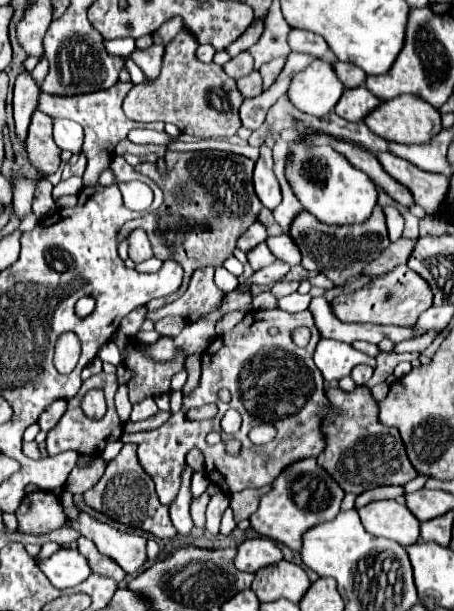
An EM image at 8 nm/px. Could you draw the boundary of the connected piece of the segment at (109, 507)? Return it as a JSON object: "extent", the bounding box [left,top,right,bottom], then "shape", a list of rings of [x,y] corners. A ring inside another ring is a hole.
{"extent":[86,444,176,538],"shape":[[[124,444],[124,448],[120,450],[120,454],[108,462],[104,476],[100,478],[100,482],[90,488],[86,494],[86,504],[92,506],[94,510],[106,514],[112,520],[118,520],[126,526],[132,528],[140,528],[146,530],[150,534],[154,534],[156,538],[172,538],[176,536],[176,528],[170,522],[168,516],[168,508],[160,504],[156,490],[154,490],[154,482],[152,478],[144,472],[144,468],[138,462],[136,456],[136,444]],[[148,494],[148,500],[146,500]]]}

